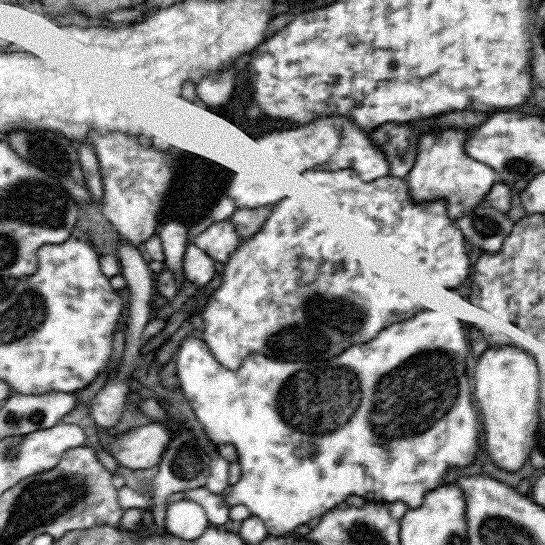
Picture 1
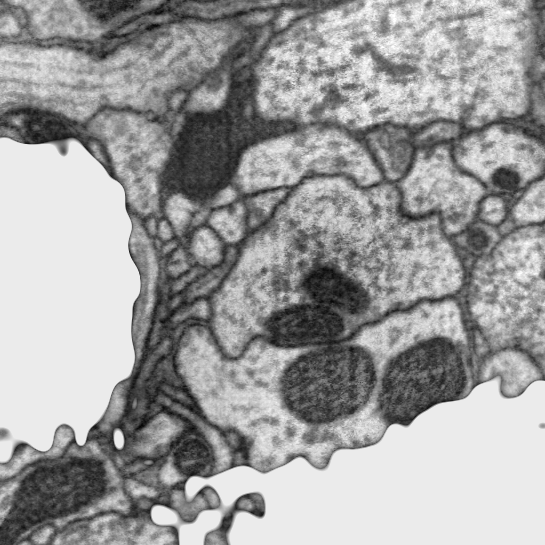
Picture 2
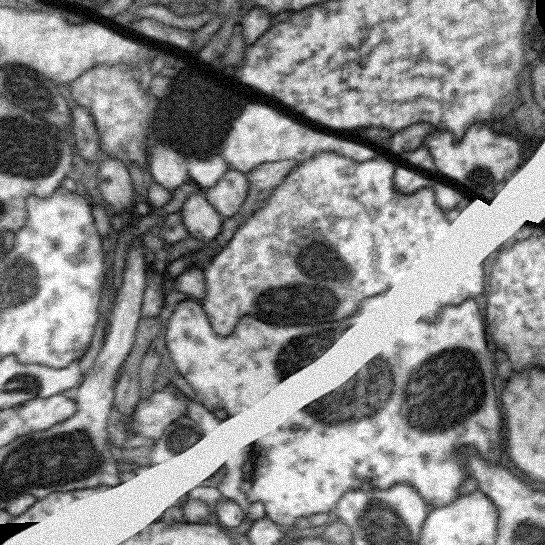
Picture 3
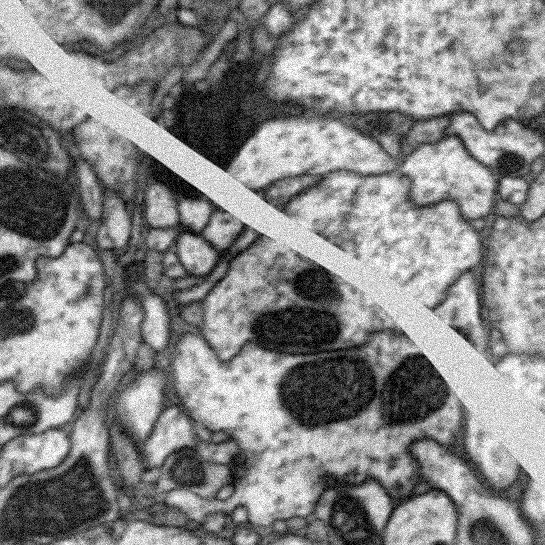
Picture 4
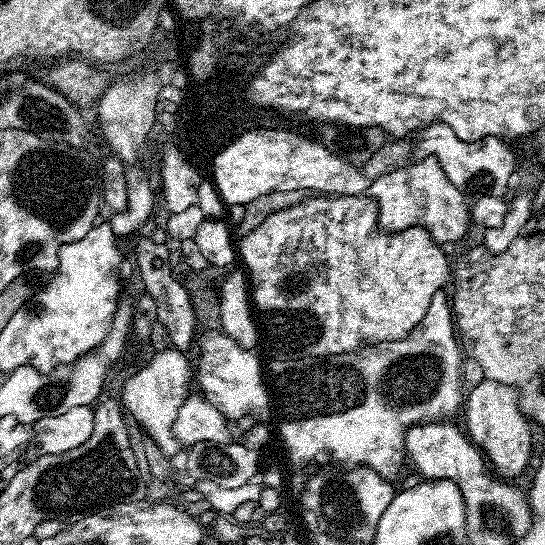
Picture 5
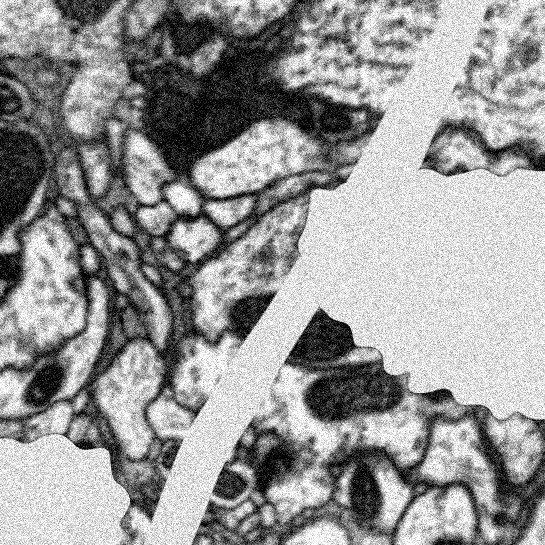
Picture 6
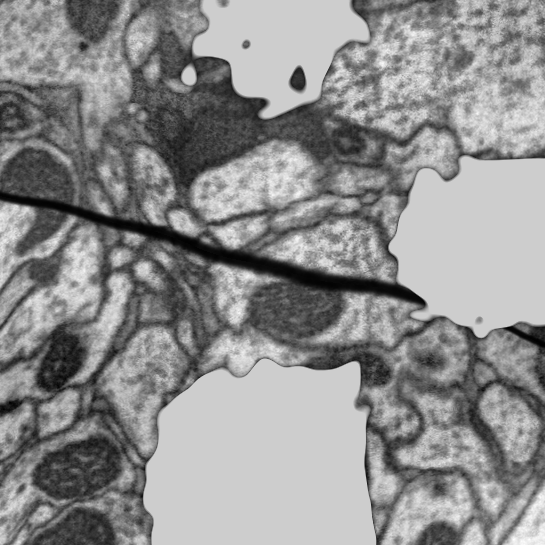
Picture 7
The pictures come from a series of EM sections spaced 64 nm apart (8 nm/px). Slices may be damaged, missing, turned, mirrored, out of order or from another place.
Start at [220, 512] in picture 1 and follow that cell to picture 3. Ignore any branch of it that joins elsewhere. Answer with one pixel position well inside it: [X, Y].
[230, 514]

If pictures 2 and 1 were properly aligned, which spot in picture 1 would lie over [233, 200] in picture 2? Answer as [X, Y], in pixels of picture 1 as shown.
[223, 218]

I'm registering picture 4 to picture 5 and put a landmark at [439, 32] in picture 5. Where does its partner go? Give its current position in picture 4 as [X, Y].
[454, 24]

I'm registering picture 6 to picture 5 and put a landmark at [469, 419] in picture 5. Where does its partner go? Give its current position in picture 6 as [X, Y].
[489, 422]

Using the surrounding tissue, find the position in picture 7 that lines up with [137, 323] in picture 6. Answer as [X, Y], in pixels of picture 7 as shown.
[155, 315]

